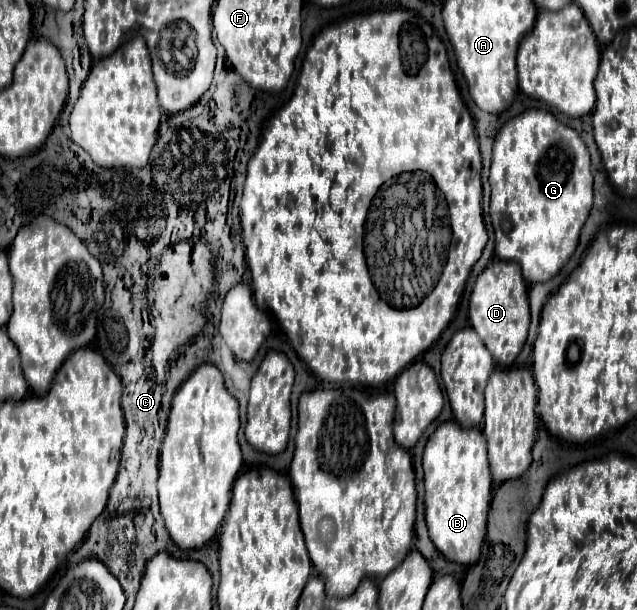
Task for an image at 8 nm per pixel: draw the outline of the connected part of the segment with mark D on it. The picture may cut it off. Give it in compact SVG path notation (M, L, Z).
M492 259L490 265L478 275L470 297L468 315L470 315L470 325L484 341L496 365L512 367L526 343L528 325L530 325L528 285L522 281L522 273L518 273L518 265L514 265L514 261Z

